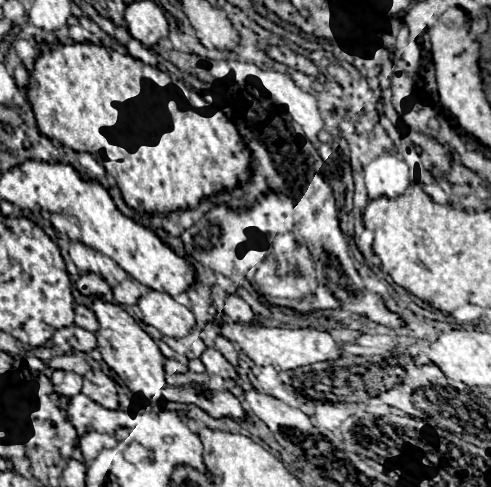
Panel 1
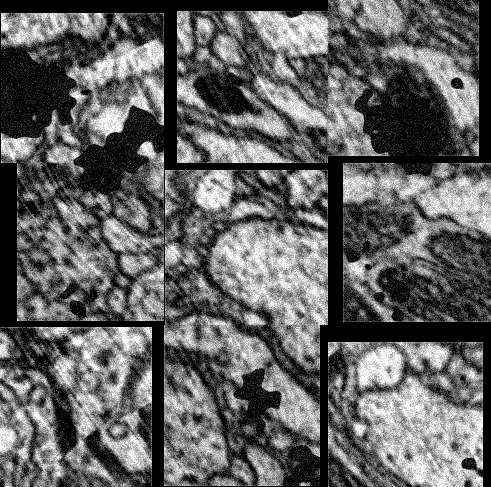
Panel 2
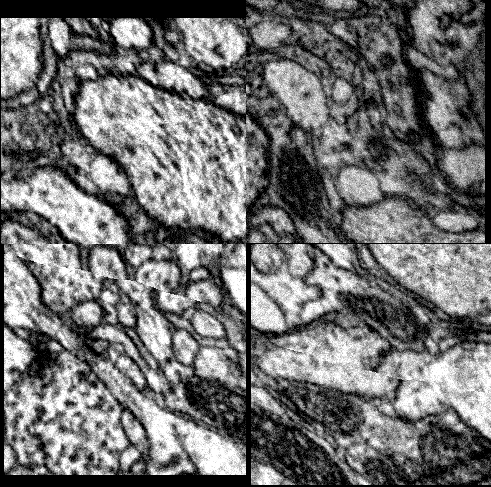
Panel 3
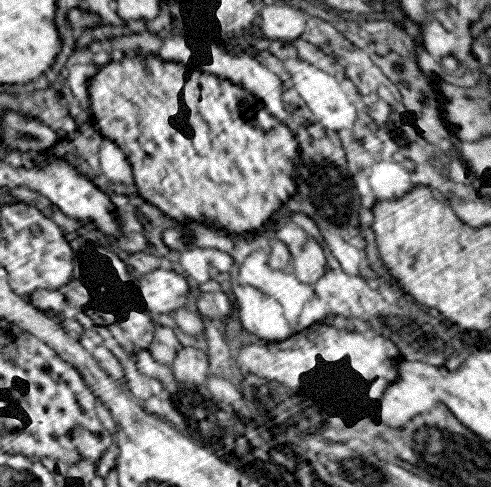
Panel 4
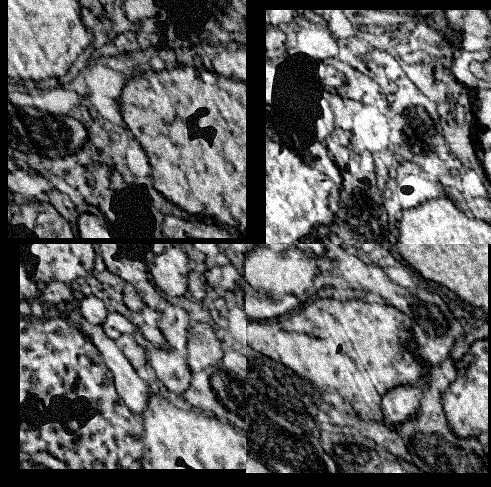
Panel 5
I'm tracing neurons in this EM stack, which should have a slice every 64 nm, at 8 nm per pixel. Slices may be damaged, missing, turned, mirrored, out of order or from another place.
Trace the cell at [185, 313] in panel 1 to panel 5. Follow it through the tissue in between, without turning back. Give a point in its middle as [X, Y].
[169, 271]

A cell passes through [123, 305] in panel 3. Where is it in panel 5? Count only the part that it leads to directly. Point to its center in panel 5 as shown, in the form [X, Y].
[133, 302]

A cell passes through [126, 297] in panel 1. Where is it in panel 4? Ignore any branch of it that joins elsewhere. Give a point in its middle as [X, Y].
[144, 263]

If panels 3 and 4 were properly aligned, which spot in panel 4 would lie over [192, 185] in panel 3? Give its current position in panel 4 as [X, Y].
[191, 174]

